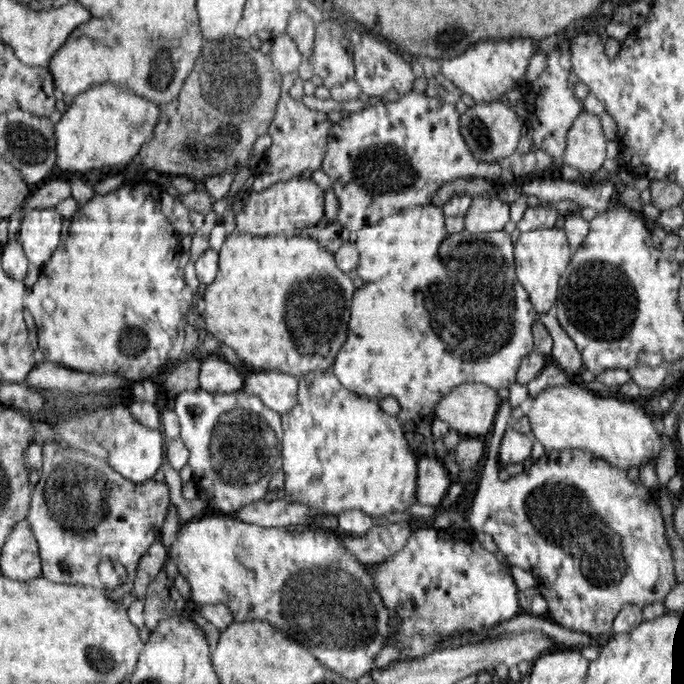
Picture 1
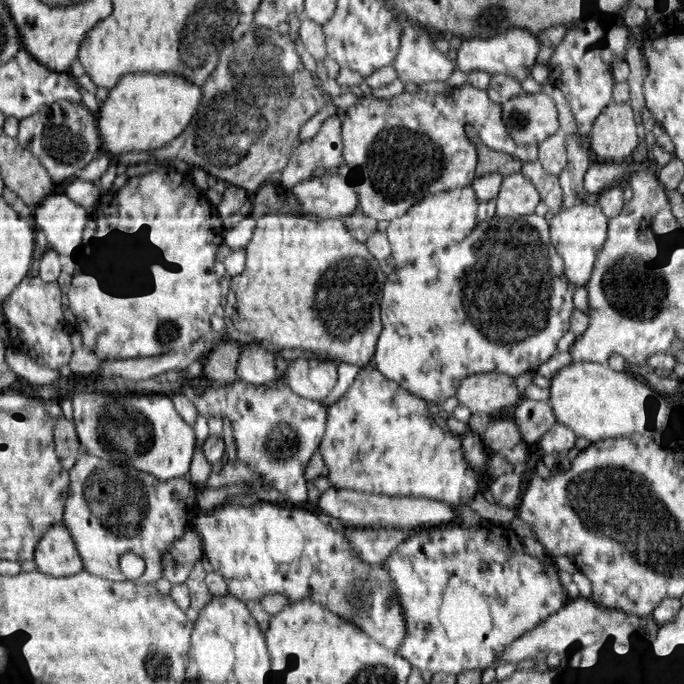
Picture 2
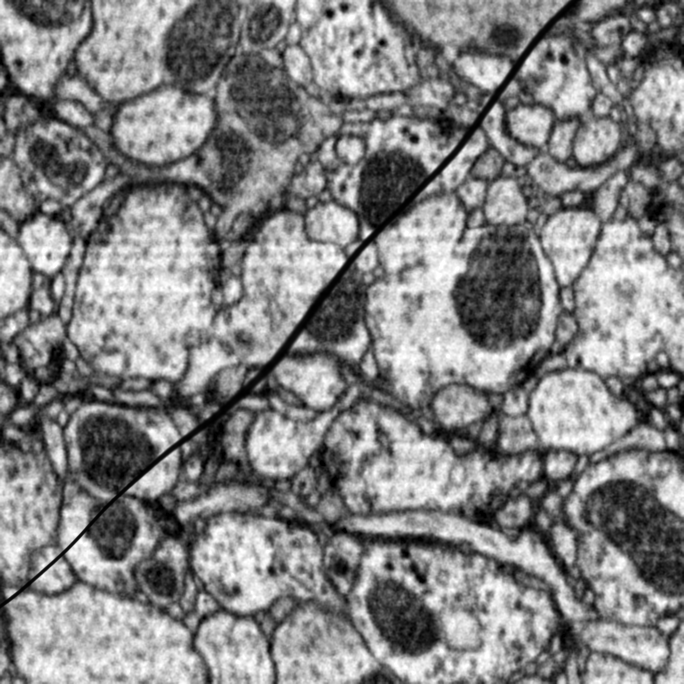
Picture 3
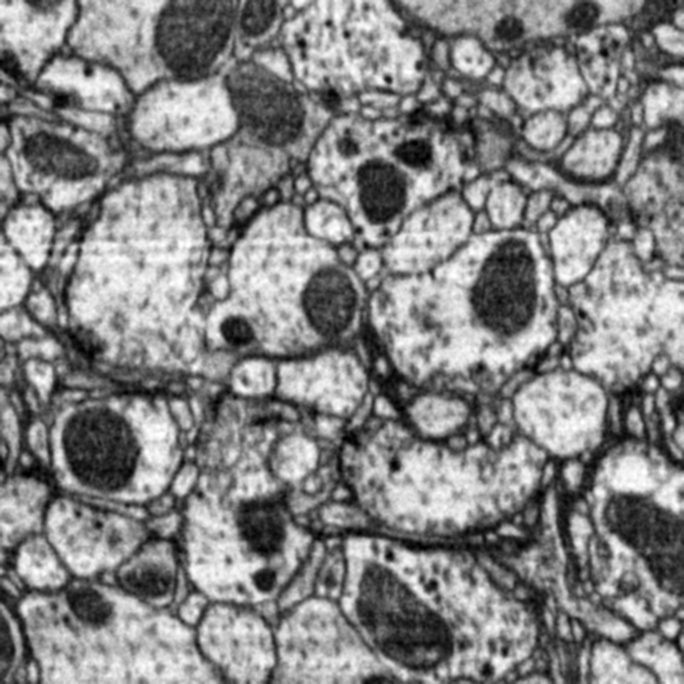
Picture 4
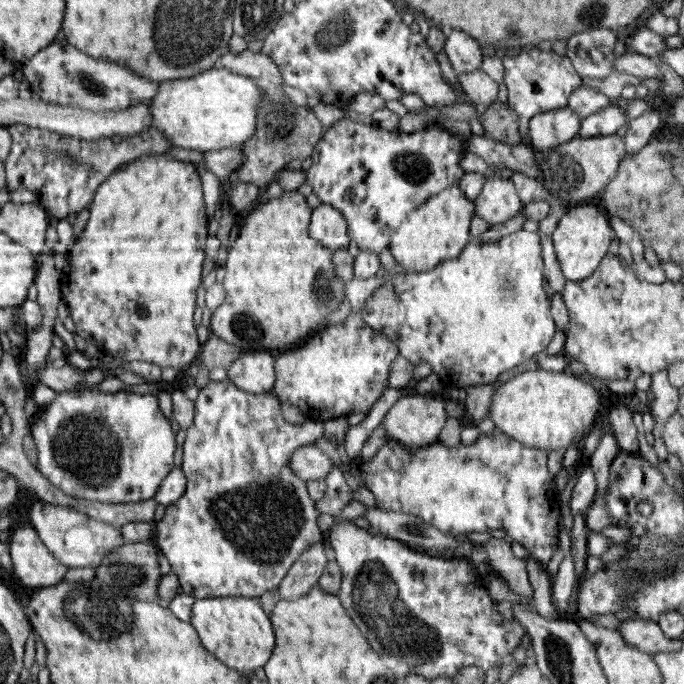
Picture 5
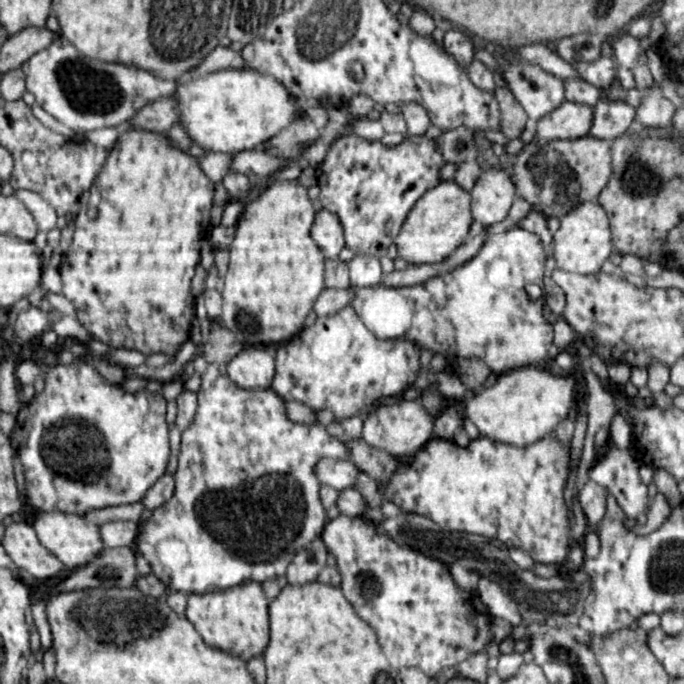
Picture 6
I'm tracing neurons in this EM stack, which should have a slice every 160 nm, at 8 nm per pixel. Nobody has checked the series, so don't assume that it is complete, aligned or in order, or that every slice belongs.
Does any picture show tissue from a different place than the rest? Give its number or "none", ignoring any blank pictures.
none

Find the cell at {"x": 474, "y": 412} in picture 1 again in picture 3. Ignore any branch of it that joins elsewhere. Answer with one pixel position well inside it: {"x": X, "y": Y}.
{"x": 458, "y": 406}

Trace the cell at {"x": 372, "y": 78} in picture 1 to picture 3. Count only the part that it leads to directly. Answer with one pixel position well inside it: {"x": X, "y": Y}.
{"x": 435, "y": 92}

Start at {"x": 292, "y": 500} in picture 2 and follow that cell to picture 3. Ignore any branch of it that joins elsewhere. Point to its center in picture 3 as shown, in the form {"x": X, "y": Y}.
{"x": 276, "y": 447}

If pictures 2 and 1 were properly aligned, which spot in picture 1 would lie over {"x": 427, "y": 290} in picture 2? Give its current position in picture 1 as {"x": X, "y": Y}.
{"x": 391, "y": 302}

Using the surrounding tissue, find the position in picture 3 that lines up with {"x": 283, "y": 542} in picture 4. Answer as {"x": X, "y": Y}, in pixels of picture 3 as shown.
{"x": 279, "y": 538}

